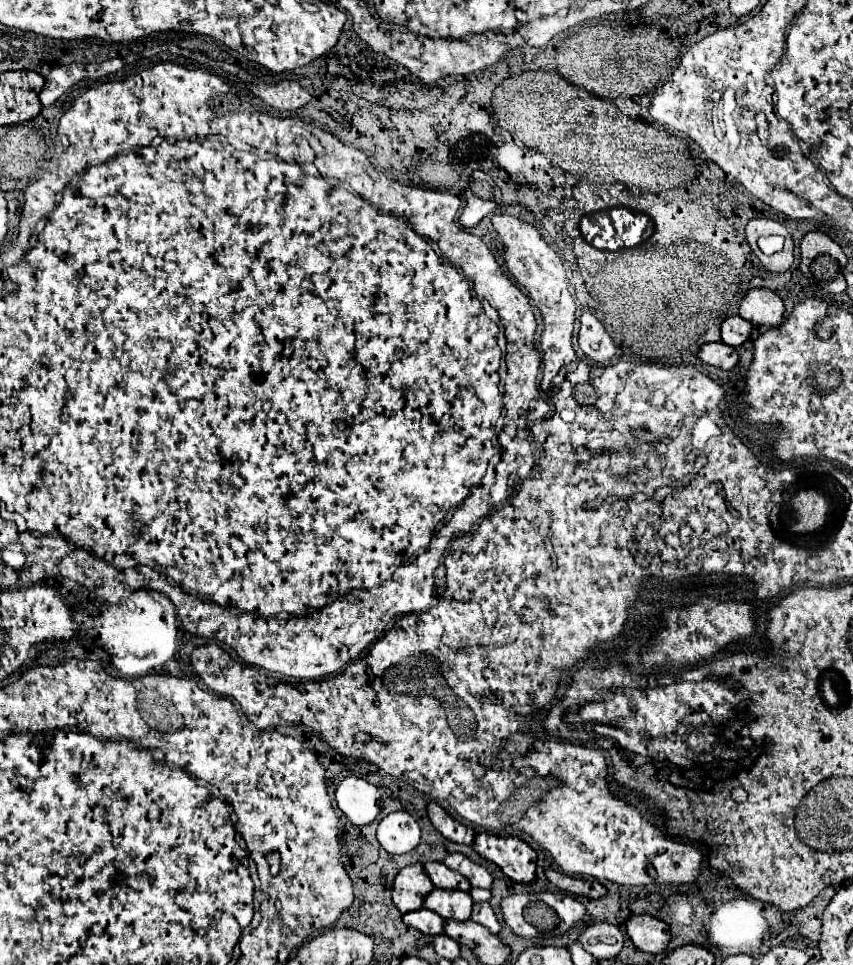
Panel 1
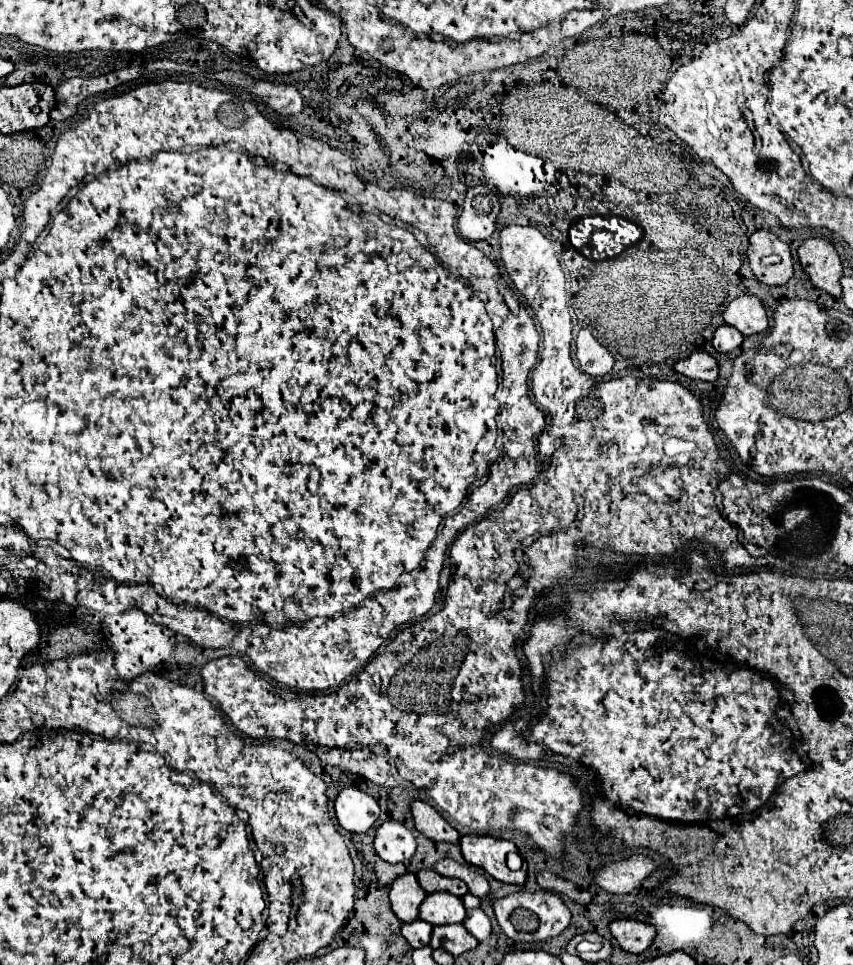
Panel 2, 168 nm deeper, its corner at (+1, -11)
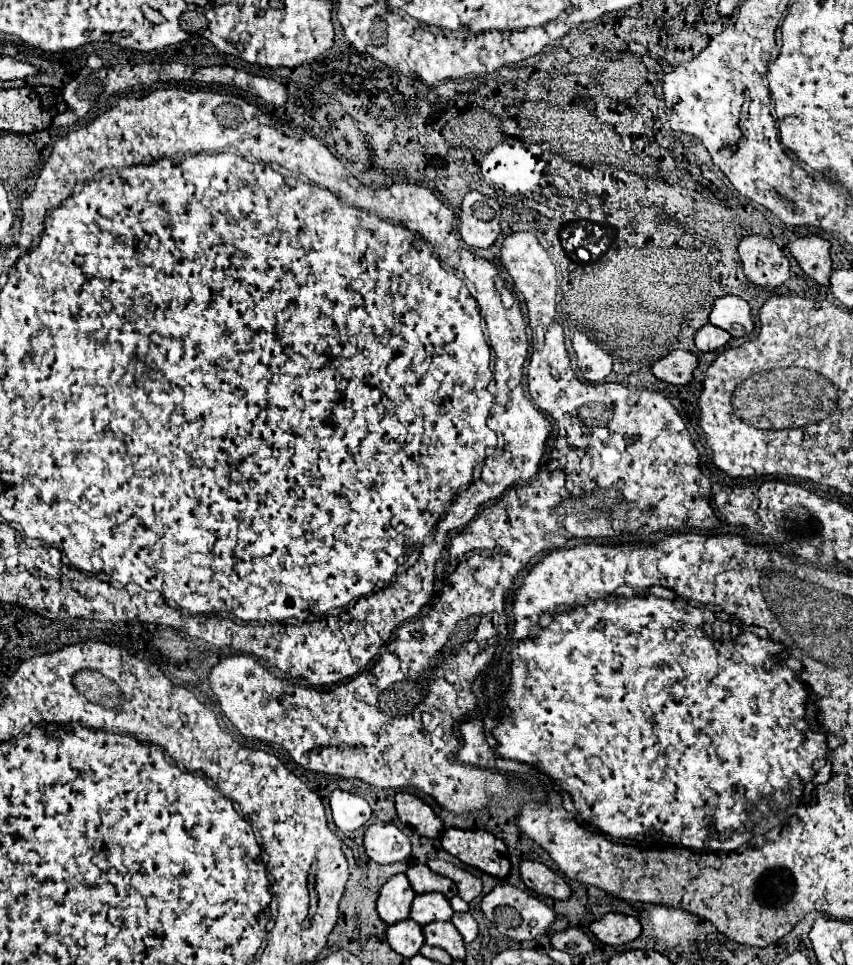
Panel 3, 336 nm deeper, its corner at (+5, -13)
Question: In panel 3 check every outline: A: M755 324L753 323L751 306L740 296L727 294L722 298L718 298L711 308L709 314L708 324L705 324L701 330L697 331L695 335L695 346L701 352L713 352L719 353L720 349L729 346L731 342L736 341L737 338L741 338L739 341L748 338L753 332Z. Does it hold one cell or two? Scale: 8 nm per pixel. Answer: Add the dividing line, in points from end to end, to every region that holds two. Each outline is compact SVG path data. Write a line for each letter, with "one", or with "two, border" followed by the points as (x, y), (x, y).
A: two, border (708, 323), (713, 323), (724, 329), (733, 340)

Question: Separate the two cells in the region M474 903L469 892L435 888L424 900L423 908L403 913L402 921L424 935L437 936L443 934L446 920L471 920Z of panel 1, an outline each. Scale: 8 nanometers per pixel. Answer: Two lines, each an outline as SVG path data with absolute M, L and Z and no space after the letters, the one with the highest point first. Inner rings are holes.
M435 888L424 900L423 908L430 909L445 920L468 921L471 920L474 903L469 892Z
M420 908L418 911L411 911L410 913L403 913L402 921L404 925L418 929L419 932L429 936L443 934L444 924L446 924L446 920L442 916L425 908Z

